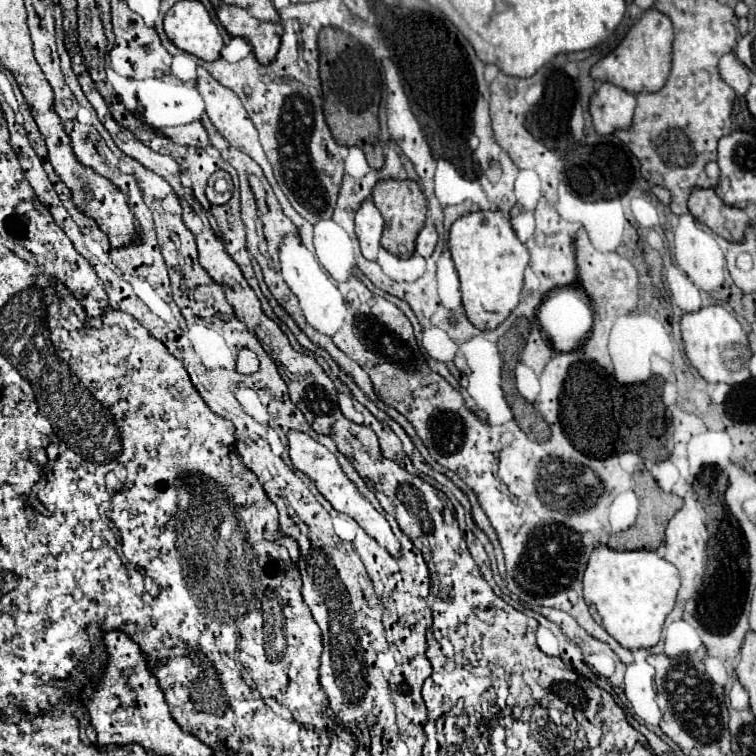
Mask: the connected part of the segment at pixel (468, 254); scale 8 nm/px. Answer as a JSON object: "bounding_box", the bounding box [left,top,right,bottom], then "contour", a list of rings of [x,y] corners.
{"bounding_box":[449,212,529,330],"contour":[[[473,212],[453,222],[449,232],[449,252],[455,262],[459,280],[461,280],[461,296],[463,296],[463,310],[469,322],[479,330],[495,330],[519,304],[521,290],[523,290],[523,272],[529,264],[529,252],[525,244],[521,244],[511,228],[511,222],[501,212]]]}

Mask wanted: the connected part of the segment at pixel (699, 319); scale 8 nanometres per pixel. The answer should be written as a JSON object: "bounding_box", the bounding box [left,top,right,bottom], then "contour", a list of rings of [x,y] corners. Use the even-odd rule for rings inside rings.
{"bounding_box":[681,306,751,384],"contour":[[[707,306],[697,312],[685,314],[681,320],[681,336],[685,344],[685,354],[691,366],[707,380],[707,382],[725,382],[725,384],[741,384],[751,378],[747,362],[751,358],[749,340],[743,332],[741,324],[731,316],[723,306]]]}

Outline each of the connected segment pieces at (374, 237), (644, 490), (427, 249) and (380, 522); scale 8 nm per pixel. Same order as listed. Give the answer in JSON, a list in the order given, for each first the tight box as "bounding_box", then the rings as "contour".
[{"bounding_box":[355,200,383,262],"contour":[[[365,200],[355,214],[355,234],[361,244],[361,254],[371,262],[377,260],[377,252],[381,248],[379,240],[383,234],[383,218],[371,200]]]},{"bounding_box":[609,468,683,552],"contour":[[[643,468],[643,470],[637,470],[633,474],[635,478],[635,494],[639,498],[639,516],[637,516],[637,522],[625,530],[625,532],[619,532],[615,536],[609,538],[609,548],[615,548],[619,552],[627,552],[627,550],[635,550],[635,548],[651,548],[651,550],[657,550],[661,544],[663,544],[663,532],[667,528],[667,522],[669,518],[673,518],[673,514],[683,506],[683,500],[675,494],[667,494],[663,492],[657,482],[653,480],[653,476]]]},{"bounding_box":[415,226,437,258],"contour":[[[425,226],[419,236],[417,236],[417,246],[415,246],[415,252],[421,254],[423,258],[429,258],[435,250],[435,244],[437,244],[437,230],[435,226]]]},{"bounding_box":[289,432,399,556],"contour":[[[289,432],[289,456],[291,456],[291,462],[297,470],[301,470],[303,474],[307,474],[315,484],[317,484],[317,490],[331,502],[331,506],[341,512],[341,514],[347,514],[351,516],[371,538],[375,538],[389,554],[393,556],[399,556],[399,542],[395,538],[395,534],[391,532],[387,520],[357,492],[355,484],[343,474],[335,454],[331,454],[323,444],[315,442],[311,436],[303,434],[303,432]]]}]

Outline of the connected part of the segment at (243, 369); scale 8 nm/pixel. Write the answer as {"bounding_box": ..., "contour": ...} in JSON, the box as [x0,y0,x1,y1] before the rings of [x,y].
{"bounding_box":[237,350,259,374],"contour":[[[241,350],[237,358],[237,372],[239,374],[253,374],[259,368],[259,360],[251,350]]]}

